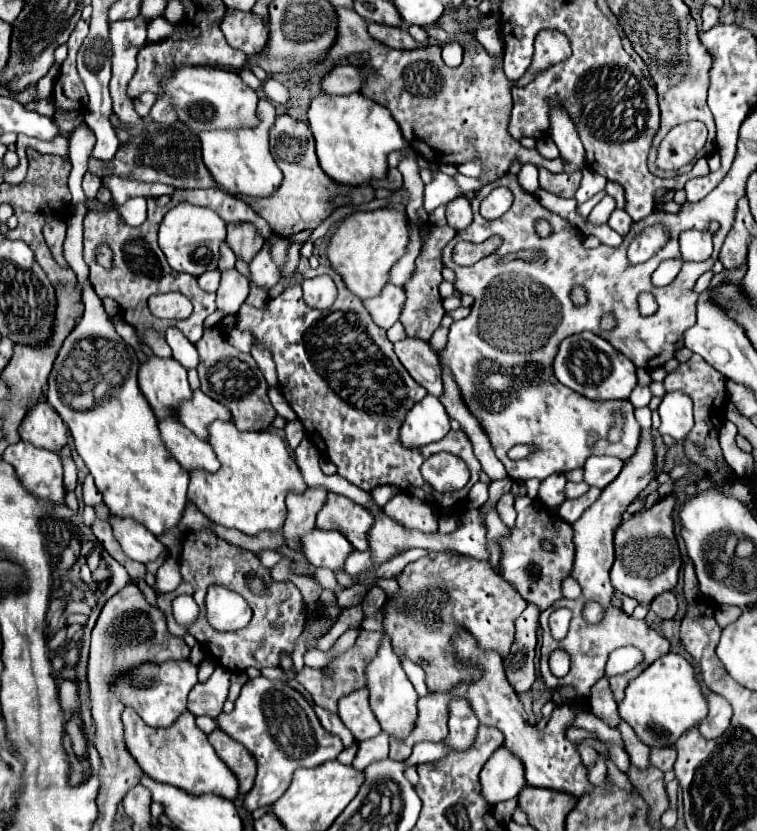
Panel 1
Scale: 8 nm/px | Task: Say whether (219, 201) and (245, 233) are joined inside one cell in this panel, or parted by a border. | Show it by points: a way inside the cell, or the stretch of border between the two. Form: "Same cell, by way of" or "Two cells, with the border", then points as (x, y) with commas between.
Two cells, with the border (227, 224), (253, 224), (253, 226), (257, 229), (257, 232), (259, 232), (259, 234), (261, 234), (261, 236), (263, 236), (263, 238), (268, 243)

